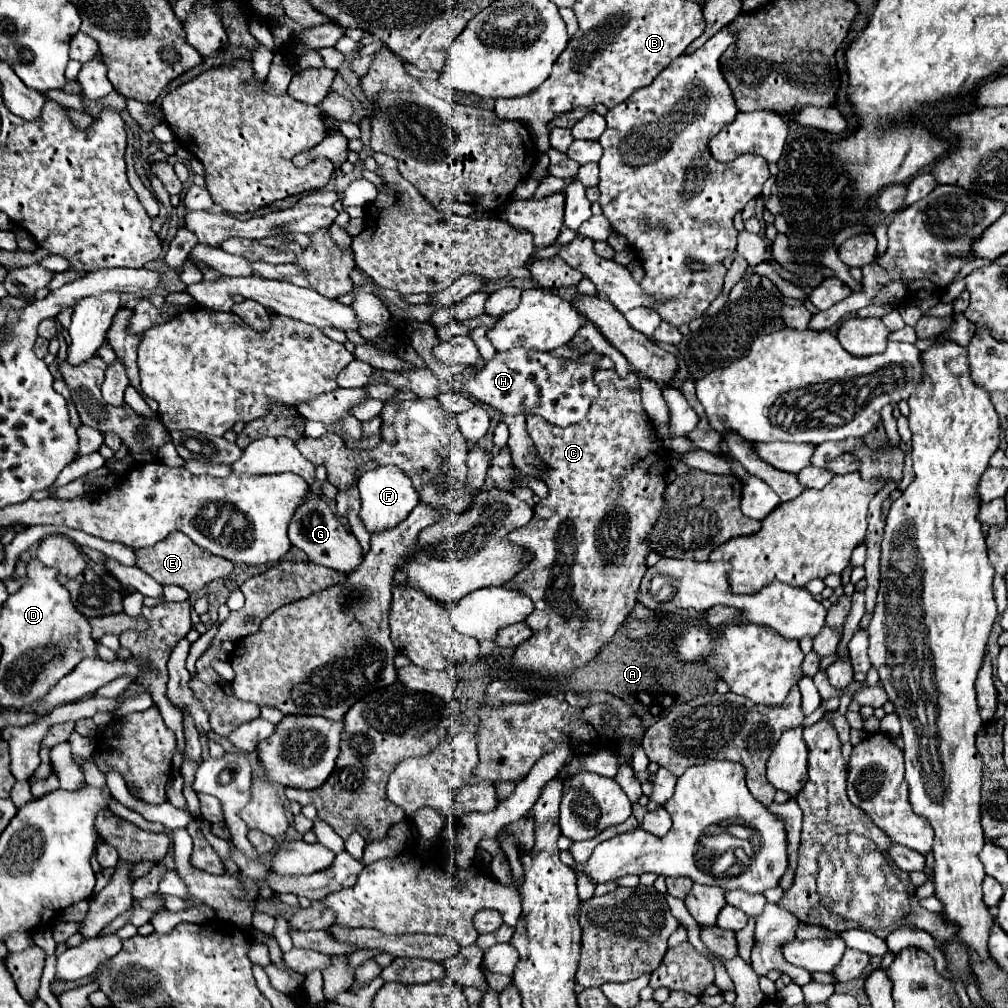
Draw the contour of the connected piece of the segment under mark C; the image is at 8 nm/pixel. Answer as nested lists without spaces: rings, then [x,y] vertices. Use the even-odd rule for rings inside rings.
[[[610,369],[596,371],[594,383],[600,387],[600,395],[592,401],[584,421],[560,429],[548,425],[542,417],[528,415],[526,419],[538,457],[548,465],[548,469],[542,471],[542,479],[550,493],[534,507],[532,521],[508,535],[512,543],[530,549],[534,561],[504,587],[528,595],[534,603],[534,613],[526,623],[532,625],[536,633],[524,645],[516,647],[512,665],[542,675],[560,675],[584,667],[628,619],[628,613],[638,603],[638,585],[646,573],[644,557],[650,553],[646,543],[648,533],[664,507],[662,495],[666,483],[662,475],[666,473],[664,465],[670,453],[656,437],[654,425],[642,407],[638,377],[628,373],[626,379],[620,379],[618,373]]]

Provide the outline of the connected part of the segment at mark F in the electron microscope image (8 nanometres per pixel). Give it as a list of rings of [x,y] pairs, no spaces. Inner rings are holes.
[[[394,465],[366,471],[358,481],[358,491],[362,499],[360,519],[370,535],[396,527],[418,505],[418,493],[412,489],[412,481],[408,481],[408,477],[404,477],[404,473],[400,473],[400,469],[396,469]]]

